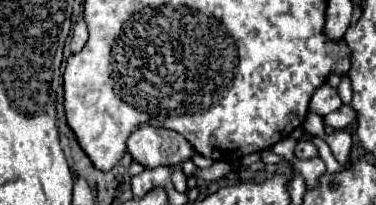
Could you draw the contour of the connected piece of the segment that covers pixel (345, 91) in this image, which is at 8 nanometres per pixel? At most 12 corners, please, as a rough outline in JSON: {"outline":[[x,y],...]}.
{"outline":[[342,74],[338,94],[344,104],[352,100],[352,84],[348,74]]}

